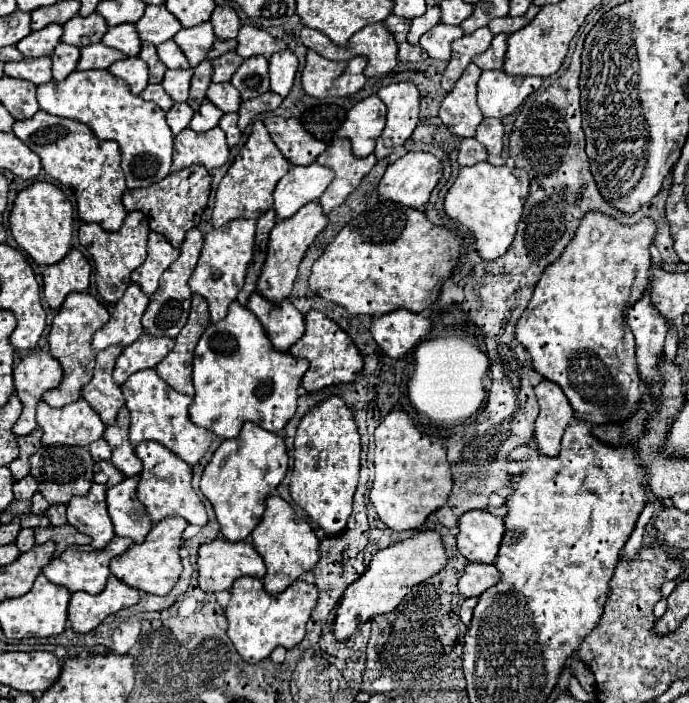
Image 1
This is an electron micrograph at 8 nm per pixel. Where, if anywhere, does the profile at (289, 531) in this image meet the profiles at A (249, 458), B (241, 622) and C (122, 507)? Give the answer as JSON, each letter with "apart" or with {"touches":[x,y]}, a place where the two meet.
{"A":{"touches":[260,518]},"B":{"touches":[277,593]},"C":"apart"}

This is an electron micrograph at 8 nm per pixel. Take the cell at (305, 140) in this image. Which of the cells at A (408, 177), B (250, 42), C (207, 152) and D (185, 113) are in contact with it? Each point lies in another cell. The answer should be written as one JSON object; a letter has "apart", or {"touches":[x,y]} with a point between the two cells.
{"A":"apart","B":"apart","C":"apart","D":"apart"}

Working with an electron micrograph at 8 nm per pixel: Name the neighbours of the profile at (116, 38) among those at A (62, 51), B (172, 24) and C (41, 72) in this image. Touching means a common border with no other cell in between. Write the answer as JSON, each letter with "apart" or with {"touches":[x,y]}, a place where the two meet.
{"A":"apart","B":{"touches":[137,33]},"C":"apart"}

